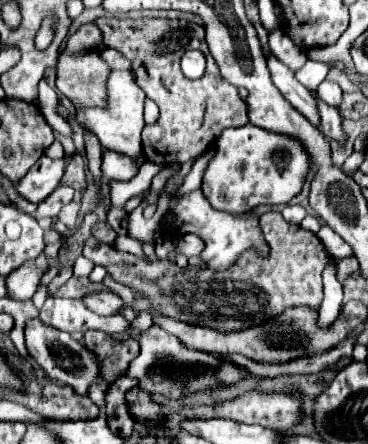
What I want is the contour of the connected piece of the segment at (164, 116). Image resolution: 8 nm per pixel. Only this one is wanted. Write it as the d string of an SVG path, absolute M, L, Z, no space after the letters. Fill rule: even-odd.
M97 18L95 26L103 34L103 46L119 50L127 60L131 60L131 72L135 84L159 106L159 120L155 126L143 128L143 152L147 160L157 164L167 164L169 160L189 160L203 152L209 142L217 140L219 134L229 126L245 126L247 104L239 98L237 88L225 82L219 74L215 60L211 58L205 44L205 28L187 20L167 20L167 18ZM185 50L199 50L207 58L207 72L201 80L187 80L181 76L179 60ZM207 106L211 110L213 122L205 122Z

